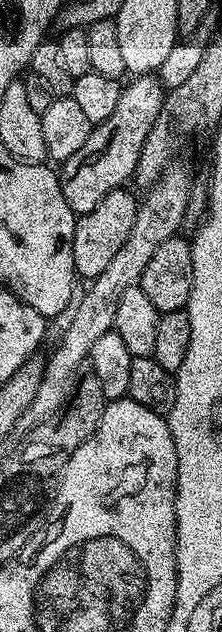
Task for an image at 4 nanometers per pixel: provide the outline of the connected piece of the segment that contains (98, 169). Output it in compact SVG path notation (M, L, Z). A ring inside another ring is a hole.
M157 74L140 75L129 80L120 93L116 109L108 121L93 124L88 141L72 153L60 167L60 182L64 201L74 210L75 216L92 213L108 193L118 187L126 187L134 178L141 150L144 149L148 133L155 125L167 92Z

